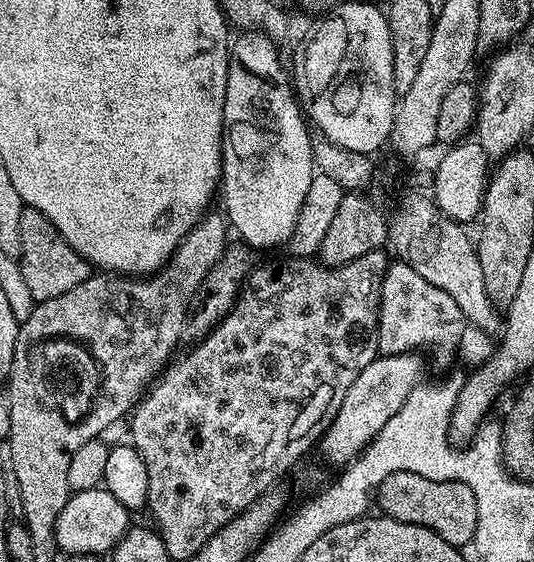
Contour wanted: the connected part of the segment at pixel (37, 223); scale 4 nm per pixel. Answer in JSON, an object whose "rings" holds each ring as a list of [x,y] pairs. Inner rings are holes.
{"rings":[[[25,206],[19,216],[19,236],[21,237],[21,252],[19,261],[23,280],[27,280],[27,288],[31,288],[34,303],[55,300],[55,296],[63,296],[63,292],[71,292],[75,284],[83,284],[83,280],[91,277],[91,267],[82,254],[75,252],[67,240],[35,208]]]}

